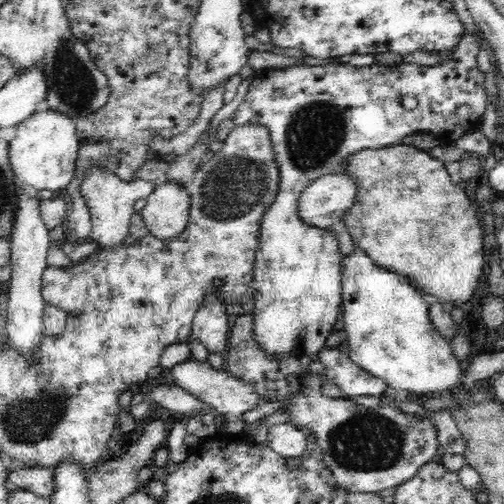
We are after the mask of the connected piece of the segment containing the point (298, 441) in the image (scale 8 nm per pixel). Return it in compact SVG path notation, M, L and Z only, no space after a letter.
M290 422L280 423L268 428L266 444L280 456L300 456L307 448L307 437Z

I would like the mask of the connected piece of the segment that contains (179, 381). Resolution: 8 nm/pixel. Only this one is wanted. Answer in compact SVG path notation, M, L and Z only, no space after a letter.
M193 356L182 364L176 364L170 369L170 376L179 387L198 397L202 402L214 407L219 413L225 416L225 426L223 431L230 437L244 437L244 430L248 424L242 421L240 416L247 410L254 410L262 406L262 395L256 393L254 386L239 380L227 371L216 370L210 362L200 362Z

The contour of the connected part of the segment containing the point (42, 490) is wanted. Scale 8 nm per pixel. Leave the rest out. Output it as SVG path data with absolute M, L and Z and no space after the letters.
M14 461L15 470L9 472L8 479L12 482L12 487L22 487L28 489L34 494L42 495L42 497L51 500L53 493L53 474L52 470L47 470L46 467L34 466L27 468L22 462Z

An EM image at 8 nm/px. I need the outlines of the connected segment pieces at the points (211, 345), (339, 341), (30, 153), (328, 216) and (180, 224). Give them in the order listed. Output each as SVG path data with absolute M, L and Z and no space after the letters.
M216 295L209 297L207 304L197 312L191 333L206 346L207 352L226 353L228 346L228 314L224 303Z
M336 330L319 350L318 360L326 367L327 378L337 384L344 396L382 396L387 384L358 367L347 350L347 333Z
M43 107L18 124L16 136L9 142L9 161L19 182L38 190L63 190L74 180L80 139L76 120Z
M343 171L319 176L300 193L295 210L307 226L329 229L355 200L354 179Z
M159 181L140 212L149 234L170 240L186 228L190 193L177 181Z

